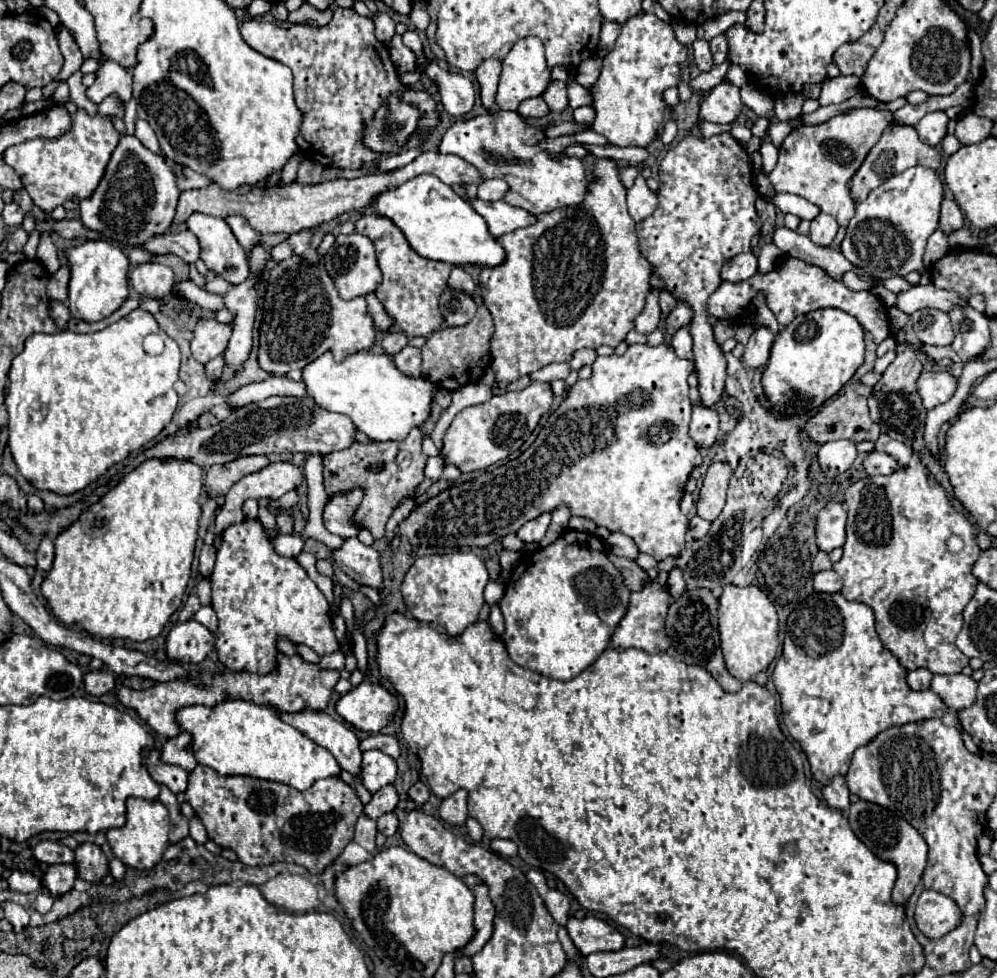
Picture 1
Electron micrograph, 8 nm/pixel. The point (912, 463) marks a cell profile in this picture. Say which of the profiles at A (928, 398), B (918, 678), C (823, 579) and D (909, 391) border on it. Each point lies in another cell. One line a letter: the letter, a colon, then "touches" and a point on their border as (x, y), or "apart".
A: apart
B: touches (922, 667)
C: touches (840, 576)
D: touches (899, 441)

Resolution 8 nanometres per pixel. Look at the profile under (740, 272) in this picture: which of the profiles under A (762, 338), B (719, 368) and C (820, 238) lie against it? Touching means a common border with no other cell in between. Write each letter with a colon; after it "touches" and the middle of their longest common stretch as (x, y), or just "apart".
A: apart
B: touches (729, 260)
C: apart

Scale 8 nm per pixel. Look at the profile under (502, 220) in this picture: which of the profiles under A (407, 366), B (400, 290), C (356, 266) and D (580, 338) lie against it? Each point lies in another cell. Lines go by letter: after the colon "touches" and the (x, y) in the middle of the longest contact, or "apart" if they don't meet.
A: apart
B: apart
C: apart
D: touches (518, 227)

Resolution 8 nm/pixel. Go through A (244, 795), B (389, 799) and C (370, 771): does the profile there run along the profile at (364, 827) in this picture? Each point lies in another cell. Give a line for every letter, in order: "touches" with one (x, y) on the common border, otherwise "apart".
A: touches (354, 826)
B: touches (369, 816)
C: apart

